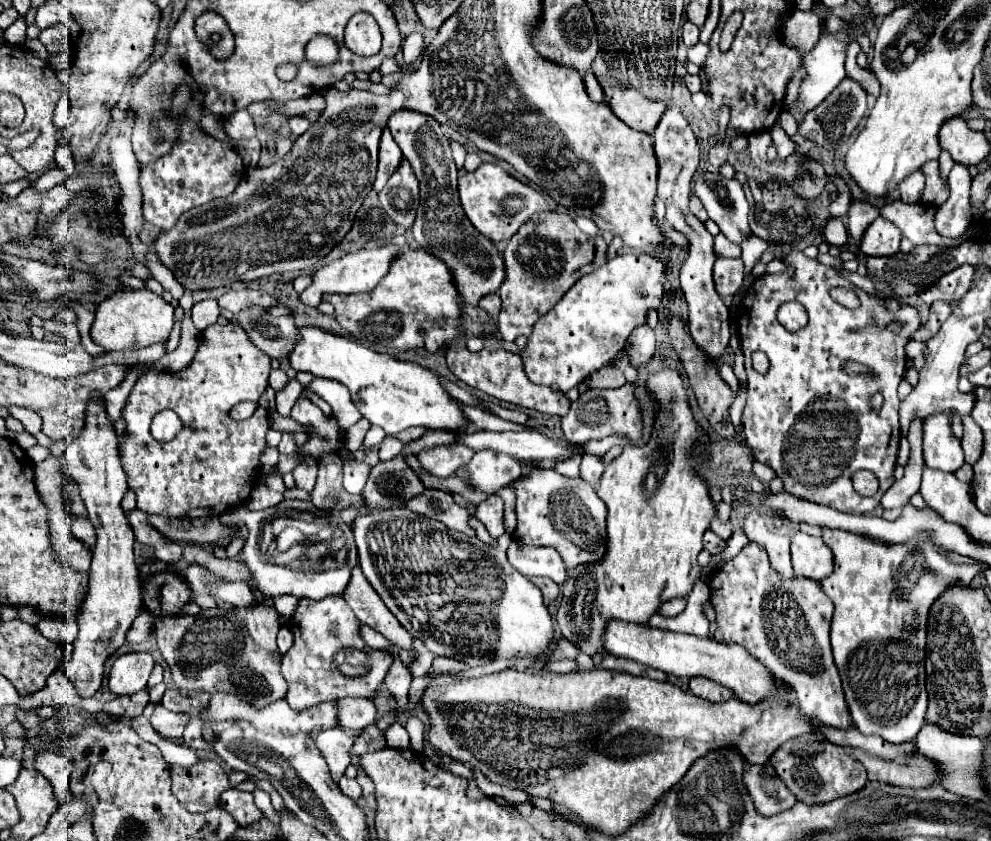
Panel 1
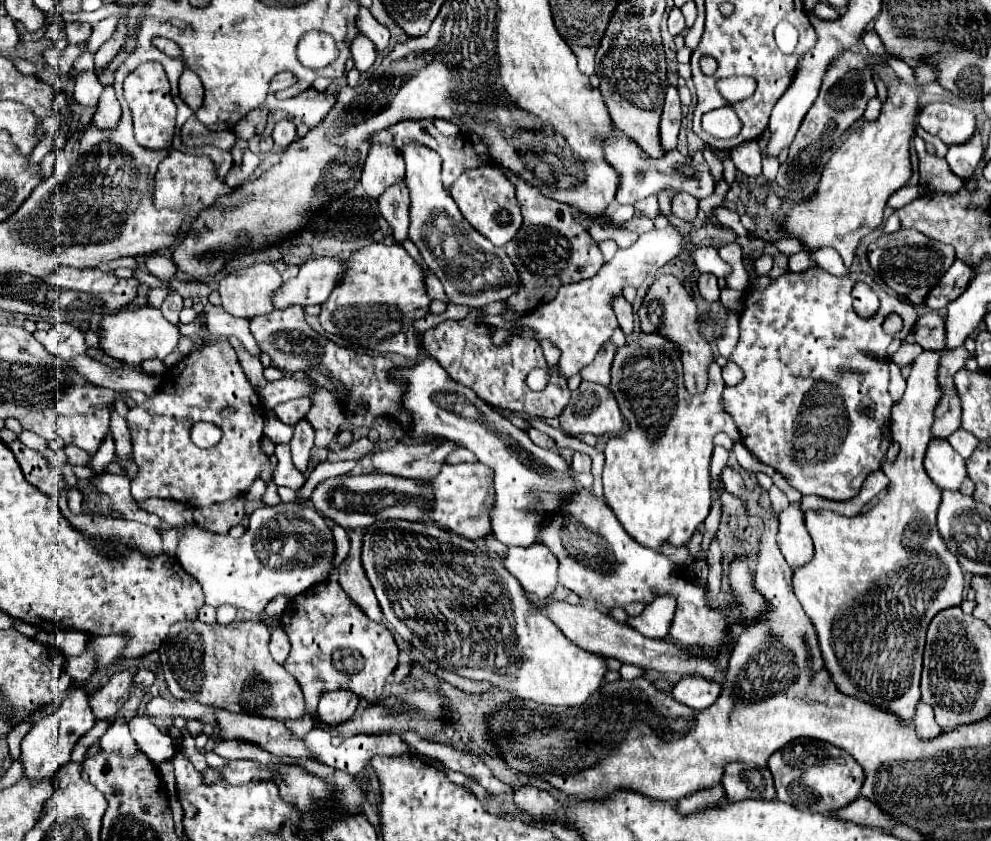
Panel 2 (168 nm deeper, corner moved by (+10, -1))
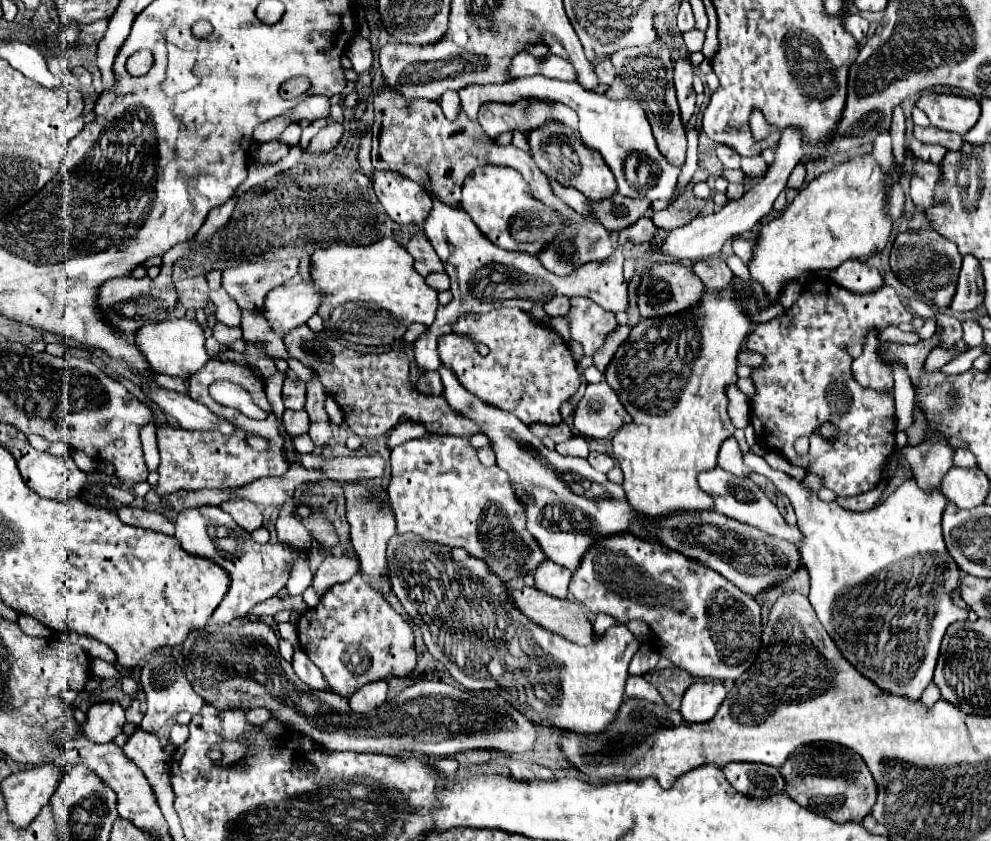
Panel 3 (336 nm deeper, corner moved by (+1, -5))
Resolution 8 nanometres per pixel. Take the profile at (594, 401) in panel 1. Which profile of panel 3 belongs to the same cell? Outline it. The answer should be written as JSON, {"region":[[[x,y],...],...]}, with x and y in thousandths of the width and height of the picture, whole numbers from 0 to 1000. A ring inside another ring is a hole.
{"region":[[[613,454],[594,457],[578,492],[578,504],[590,521],[617,521],[633,502],[637,495]]]}

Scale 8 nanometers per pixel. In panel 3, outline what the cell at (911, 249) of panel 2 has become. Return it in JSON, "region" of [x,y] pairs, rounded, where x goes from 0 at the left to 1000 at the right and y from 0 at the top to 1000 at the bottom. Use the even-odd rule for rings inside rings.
{"region":[[[913,273],[905,278],[899,293],[899,323],[919,345],[927,347],[941,364],[958,364],[964,350],[966,326],[970,321],[970,302],[962,288],[943,273]]]}

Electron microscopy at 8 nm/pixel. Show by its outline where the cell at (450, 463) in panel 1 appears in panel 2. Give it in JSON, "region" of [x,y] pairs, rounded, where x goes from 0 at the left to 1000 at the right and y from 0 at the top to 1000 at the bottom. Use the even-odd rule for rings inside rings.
{"region":[[[462,530],[462,535],[458,535],[458,537],[450,545],[450,549],[454,549],[454,552],[464,552],[464,549],[480,549],[480,542],[478,542],[478,537],[474,537],[472,533]]]}

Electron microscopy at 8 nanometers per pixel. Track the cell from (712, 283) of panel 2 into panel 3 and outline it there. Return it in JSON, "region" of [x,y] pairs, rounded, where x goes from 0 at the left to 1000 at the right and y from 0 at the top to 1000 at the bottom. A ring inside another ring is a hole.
{"region":[[[730,307],[705,309],[705,312],[701,312],[699,323],[707,331],[707,335],[713,340],[713,345],[721,345],[721,350],[726,345],[732,345],[740,333],[740,323],[734,319]]]}

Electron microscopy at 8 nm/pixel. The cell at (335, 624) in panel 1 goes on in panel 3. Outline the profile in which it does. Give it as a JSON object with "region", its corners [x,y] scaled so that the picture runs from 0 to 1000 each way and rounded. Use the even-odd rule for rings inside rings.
{"region":[[[360,680],[354,690],[346,694],[338,694],[334,702],[330,702],[324,709],[322,718],[316,725],[308,725],[302,732],[300,754],[302,754],[302,766],[310,775],[312,785],[326,799],[330,820],[346,830],[352,830],[358,820],[362,820],[372,811],[415,804],[415,799],[421,794],[421,775],[417,768],[415,744],[407,737],[405,730],[401,730],[386,713],[386,706],[382,706],[374,697],[372,687],[366,685],[364,680]]]}

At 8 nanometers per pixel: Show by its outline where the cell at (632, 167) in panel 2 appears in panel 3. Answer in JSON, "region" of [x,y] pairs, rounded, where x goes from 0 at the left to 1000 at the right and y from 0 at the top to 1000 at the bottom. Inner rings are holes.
{"region":[[[534,90],[534,93],[522,93],[520,98],[512,98],[512,100],[504,100],[504,102],[471,102],[467,107],[463,107],[463,117],[465,117],[465,128],[471,136],[471,140],[481,143],[481,131],[485,124],[489,121],[522,121],[524,117],[534,117],[534,114],[542,114],[542,117],[550,117],[554,114],[556,119],[568,121],[570,126],[576,126],[582,138],[584,138],[584,162],[586,166],[594,174],[600,176],[602,181],[606,181],[608,190],[613,193],[613,197],[619,202],[623,219],[625,219],[625,231],[633,233],[633,235],[643,235],[647,233],[633,214],[631,214],[631,190],[637,183],[647,183],[653,185],[655,190],[659,190],[665,200],[667,207],[659,214],[659,221],[651,228],[653,235],[657,238],[673,238],[679,231],[679,221],[683,216],[683,209],[687,202],[683,202],[679,195],[675,195],[667,183],[659,159],[657,159],[657,150],[655,143],[649,133],[649,128],[645,126],[645,121],[639,119],[627,119],[627,121],[619,121],[610,114],[610,112],[602,112],[602,109],[594,109],[590,105],[586,105],[582,98],[564,98],[564,95],[556,95],[550,90]],[[610,147],[610,150],[606,150]],[[606,152],[610,152],[610,157],[606,157]],[[653,171],[653,174],[651,174]]]}

